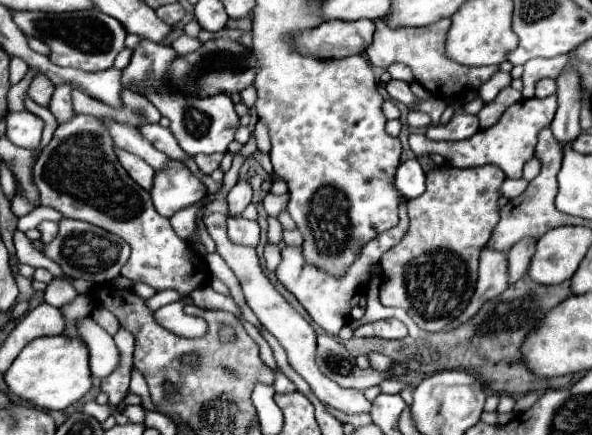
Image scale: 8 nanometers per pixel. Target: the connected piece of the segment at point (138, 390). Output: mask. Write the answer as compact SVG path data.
M134 366L131 370L131 381L129 390L131 393L139 395L142 399L142 406L147 410L157 412L156 406L151 402L148 386L143 375Z

